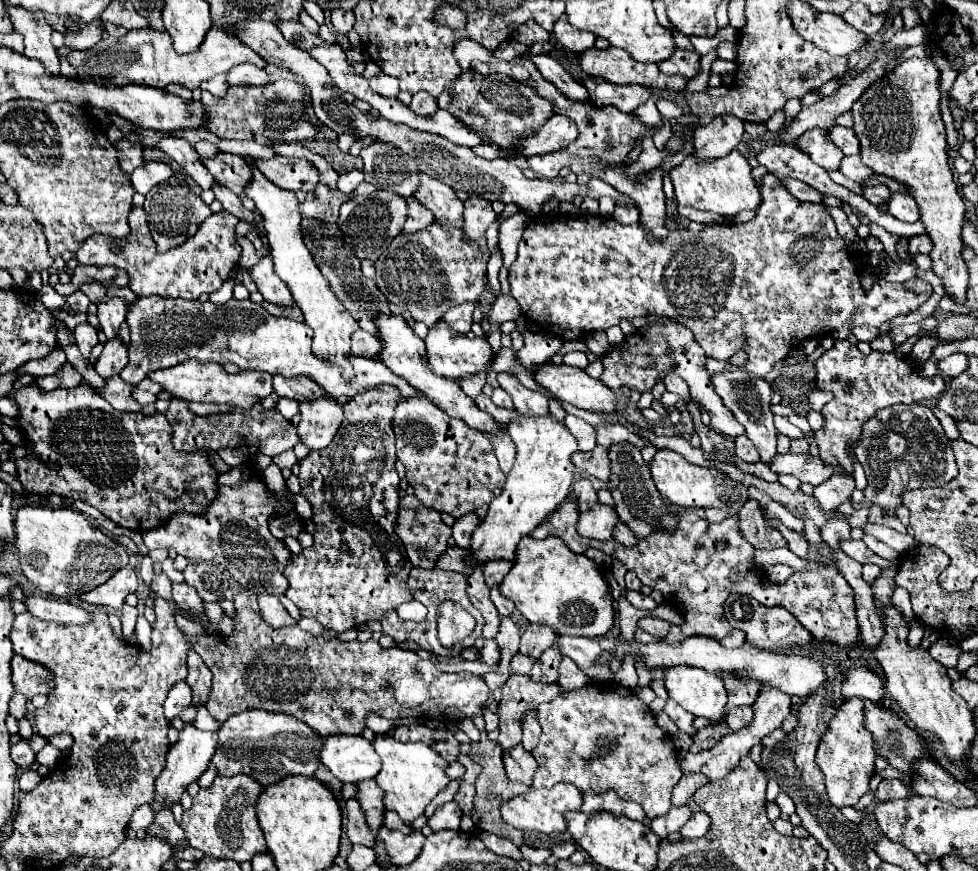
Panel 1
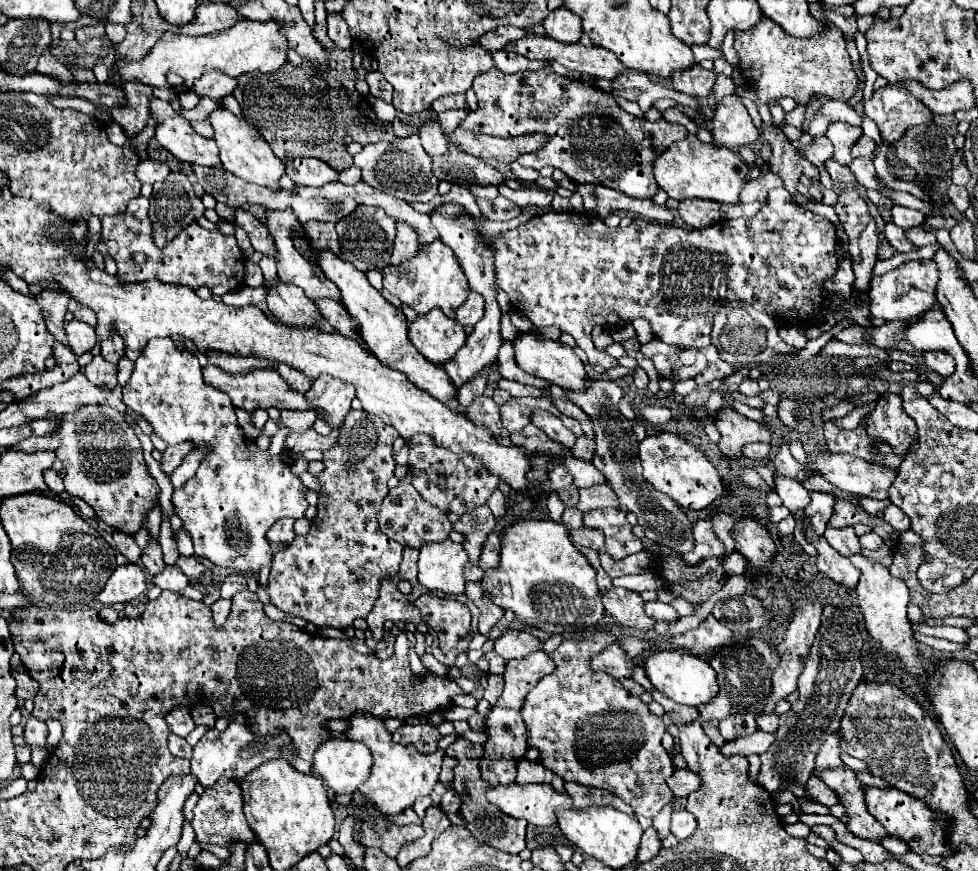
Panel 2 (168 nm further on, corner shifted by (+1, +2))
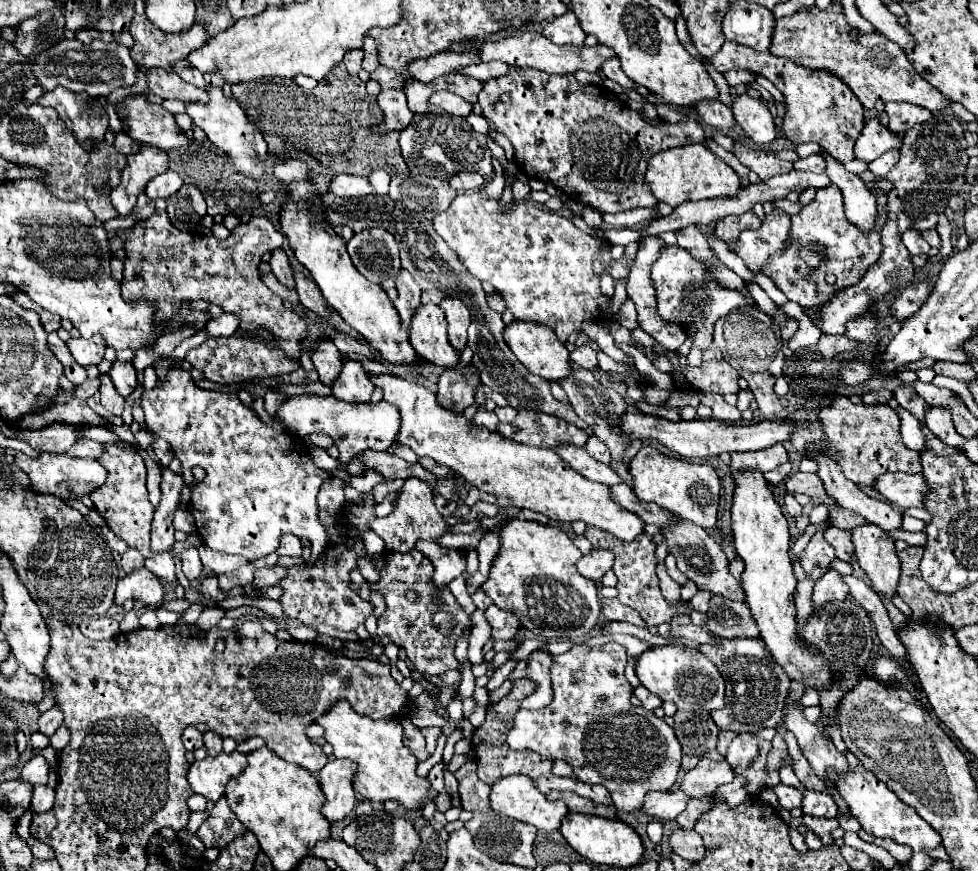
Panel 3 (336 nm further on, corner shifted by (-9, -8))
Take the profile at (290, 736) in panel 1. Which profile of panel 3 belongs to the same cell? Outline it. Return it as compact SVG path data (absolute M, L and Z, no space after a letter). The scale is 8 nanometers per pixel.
M234 750L232 754L220 752L218 756L206 756L200 762L194 762L188 770L188 782L196 794L216 802L228 784L230 778L236 778L248 766L246 754Z

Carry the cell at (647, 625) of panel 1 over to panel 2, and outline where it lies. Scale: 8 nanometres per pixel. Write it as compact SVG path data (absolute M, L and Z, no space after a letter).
M610 588L600 592L600 596L602 596L606 614L610 614L622 626L628 626L634 630L654 628L654 620L646 616L644 600L638 596L638 592L632 592L626 588Z

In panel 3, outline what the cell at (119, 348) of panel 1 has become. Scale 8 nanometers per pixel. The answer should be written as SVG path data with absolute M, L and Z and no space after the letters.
M102 374L102 376L100 376L100 396L102 396L100 402L102 402L102 406L104 406L106 410L114 412L116 416L122 414L124 398L120 398L120 394L118 394L118 390L114 388L114 384L112 384L112 380L110 380L108 374Z

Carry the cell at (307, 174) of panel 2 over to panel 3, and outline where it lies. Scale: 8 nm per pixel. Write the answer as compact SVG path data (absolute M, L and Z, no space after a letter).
M336 174L330 178L330 192L340 198L362 198L374 194L372 186L362 176L350 176L350 174Z

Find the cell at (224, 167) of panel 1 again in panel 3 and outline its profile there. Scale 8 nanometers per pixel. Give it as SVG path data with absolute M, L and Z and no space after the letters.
M144 96L128 98L118 114L130 126L128 134L138 142L148 142L162 150L178 150L194 142L176 124L172 112L160 104L148 102Z

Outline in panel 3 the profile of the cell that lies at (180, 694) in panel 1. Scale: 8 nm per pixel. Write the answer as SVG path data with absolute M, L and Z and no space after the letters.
M188 726L188 728L182 732L182 742L184 742L186 750L190 750L190 752L194 752L194 750L198 750L198 748L204 746L202 734L200 734L194 726Z

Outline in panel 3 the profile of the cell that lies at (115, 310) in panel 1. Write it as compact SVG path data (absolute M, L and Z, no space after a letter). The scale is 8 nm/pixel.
M114 360L112 368L108 372L108 376L112 378L116 390L126 398L128 394L132 394L138 378L136 378L136 370L132 366L132 360Z

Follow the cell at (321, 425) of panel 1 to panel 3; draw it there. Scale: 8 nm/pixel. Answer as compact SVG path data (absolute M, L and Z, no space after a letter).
M344 360L340 376L332 384L332 396L348 404L360 404L360 402L370 402L372 392L374 386L364 374L364 366L354 360Z

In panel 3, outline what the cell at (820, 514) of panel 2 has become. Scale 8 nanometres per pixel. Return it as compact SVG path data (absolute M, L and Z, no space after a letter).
M830 524L816 530L816 534L814 534L812 540L808 542L806 550L802 552L802 560L800 560L800 564L802 564L804 570L806 570L806 574L812 576L814 580L818 580L818 578L828 570L830 562L834 560L834 550L832 550L832 546L830 546L828 542L824 542L824 530L826 530L826 528L830 528Z

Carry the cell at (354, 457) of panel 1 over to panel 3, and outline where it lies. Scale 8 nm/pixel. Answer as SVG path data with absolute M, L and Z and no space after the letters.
M372 492L362 494L362 504L346 504L340 510L340 518L338 518L338 526L342 532L342 542L328 542L328 546L324 548L324 552L316 558L314 564L296 564L292 568L288 568L286 578L282 578L278 582L278 586L284 590L284 594L280 596L280 604L284 608L284 616L298 620L302 624L308 626L332 626L336 630L344 630L344 632L354 632L360 624L366 622L366 618L374 612L374 606L366 600L360 598L358 592L352 590L352 580L350 580L350 572L358 570L358 560L366 558L368 562L372 562L372 566L376 570L380 570L380 566L384 566L384 552L378 554L370 554L364 546L364 540L360 540L356 534L358 532L368 532L370 530L370 522L376 518L374 514L376 508L376 500Z

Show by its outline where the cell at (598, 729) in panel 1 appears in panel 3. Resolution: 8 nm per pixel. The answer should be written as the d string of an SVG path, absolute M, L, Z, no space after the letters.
M608 642L604 646L592 648L586 644L572 646L568 652L554 656L550 668L554 700L544 710L518 710L514 726L508 732L508 746L514 750L536 750L548 760L564 760L572 766L574 778L584 784L602 784L610 792L618 810L640 812L644 806L644 796L652 790L670 790L676 784L680 772L682 748L674 736L674 730L654 716L654 712L638 708L630 702L632 686L624 676L626 668L626 648L618 642Z

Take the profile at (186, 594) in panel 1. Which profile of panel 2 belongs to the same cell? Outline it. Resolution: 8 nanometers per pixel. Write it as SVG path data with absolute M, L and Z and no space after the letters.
M164 566L164 570L154 576L154 584L160 586L162 590L174 590L180 592L182 588L188 586L188 578L182 574L182 570L178 566Z

